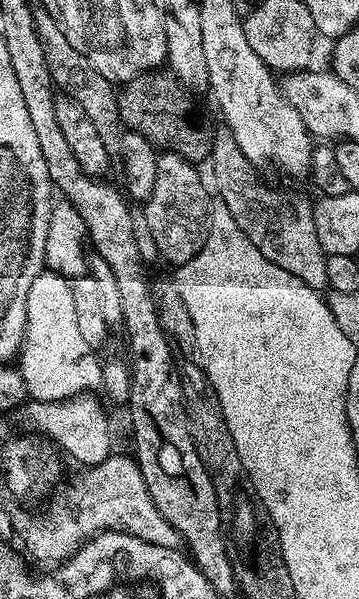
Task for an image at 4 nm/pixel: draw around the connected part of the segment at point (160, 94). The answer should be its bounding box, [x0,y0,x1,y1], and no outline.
[117,71,210,162]

